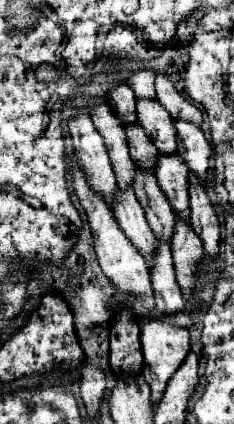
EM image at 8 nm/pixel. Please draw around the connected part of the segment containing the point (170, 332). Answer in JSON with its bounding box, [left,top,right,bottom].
[140,319,190,403]

